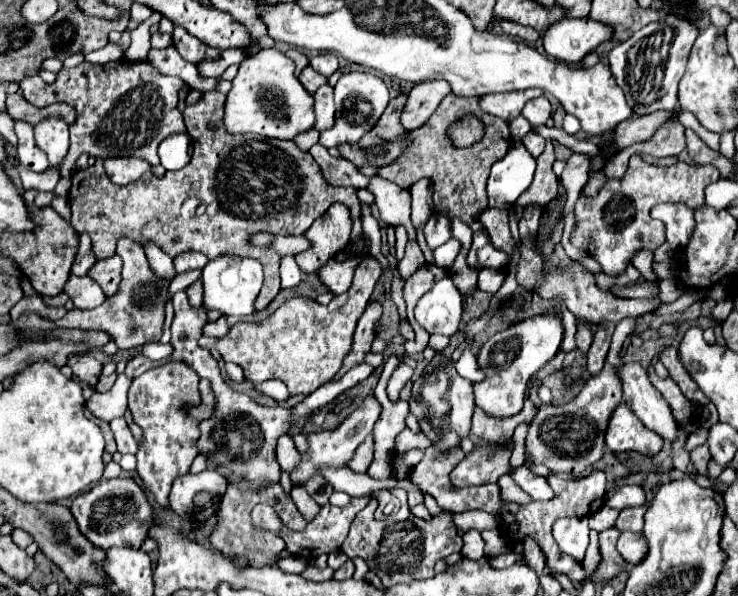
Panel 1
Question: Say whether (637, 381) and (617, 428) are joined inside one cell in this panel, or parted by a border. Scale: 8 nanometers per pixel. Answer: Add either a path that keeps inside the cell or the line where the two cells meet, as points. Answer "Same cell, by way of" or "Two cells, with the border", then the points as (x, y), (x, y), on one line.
Two cells, with the border (623, 401), (628, 405), (628, 408), (632, 409), (632, 412), (641, 420), (645, 427), (657, 432), (663, 439)

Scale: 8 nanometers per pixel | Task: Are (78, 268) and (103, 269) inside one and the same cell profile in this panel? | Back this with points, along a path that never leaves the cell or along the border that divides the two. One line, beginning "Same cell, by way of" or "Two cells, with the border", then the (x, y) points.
Two cells, with the border (87, 275), (88, 270), (90, 270), (90, 268), (96, 263), (97, 259)

